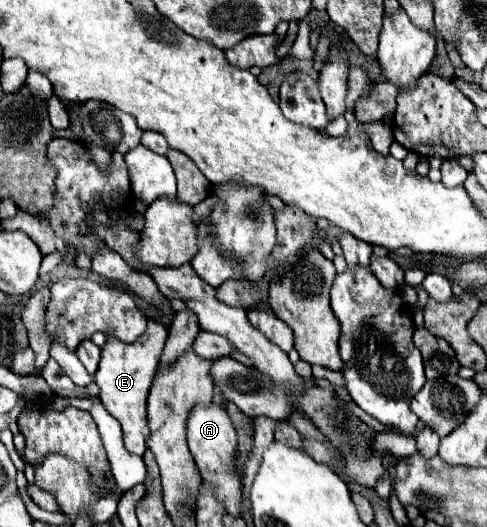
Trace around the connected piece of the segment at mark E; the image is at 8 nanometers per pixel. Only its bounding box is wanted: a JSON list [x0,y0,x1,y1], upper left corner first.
[94,320,168,456]

